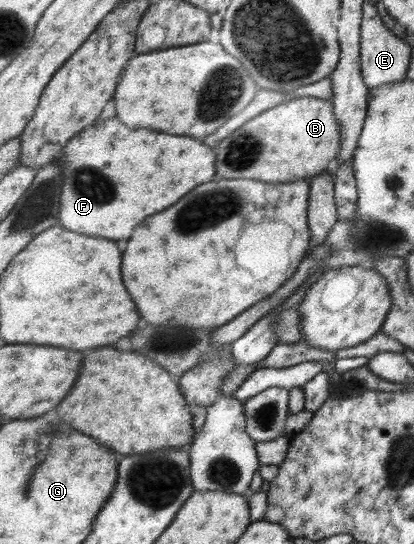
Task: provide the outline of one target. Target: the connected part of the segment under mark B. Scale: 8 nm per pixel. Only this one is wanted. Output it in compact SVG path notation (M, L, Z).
M315 97L295 98L266 110L227 136L219 144L216 170L218 177L225 179L253 179L275 184L313 180L330 167L336 167L341 148L342 127L335 116L334 104Z

